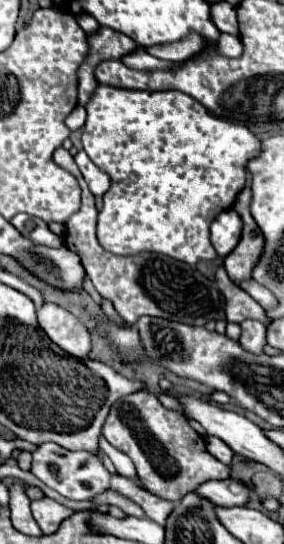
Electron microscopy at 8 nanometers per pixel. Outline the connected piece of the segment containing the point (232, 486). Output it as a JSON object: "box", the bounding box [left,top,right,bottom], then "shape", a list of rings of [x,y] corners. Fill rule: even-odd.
{"box":[195,478,249,506],"shape":[[[233,478],[227,480],[209,480],[203,482],[195,494],[201,498],[207,498],[209,502],[217,506],[245,506],[249,498],[249,488]]]}

